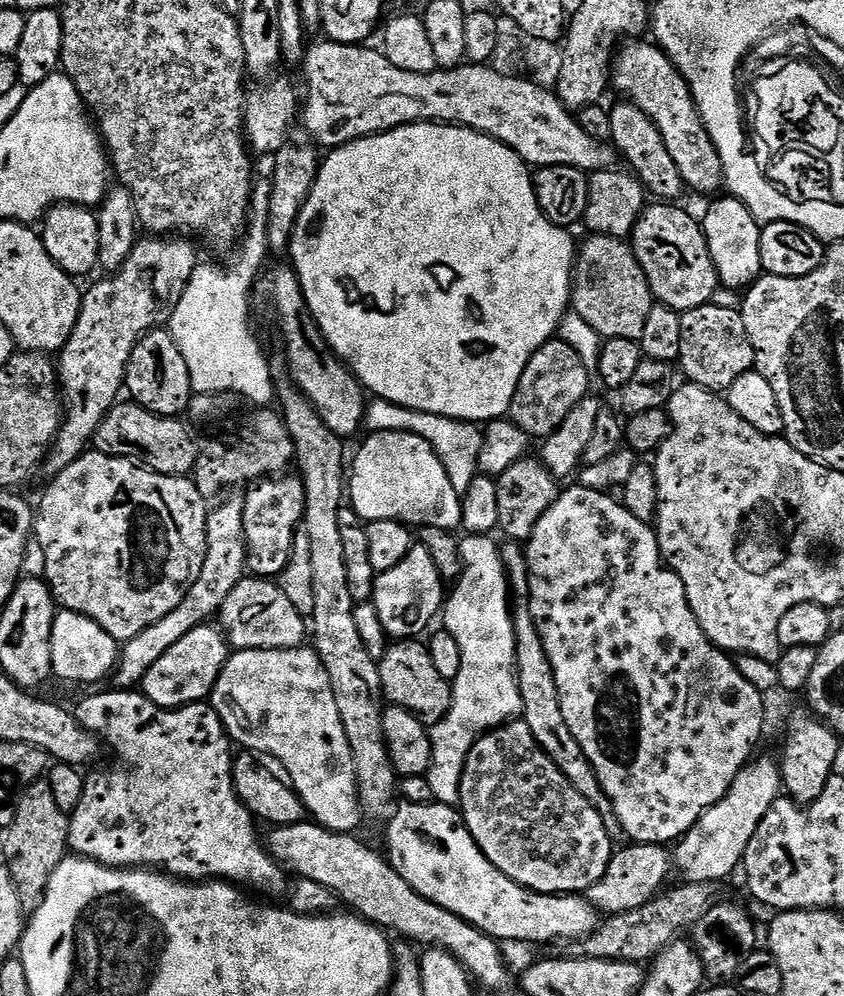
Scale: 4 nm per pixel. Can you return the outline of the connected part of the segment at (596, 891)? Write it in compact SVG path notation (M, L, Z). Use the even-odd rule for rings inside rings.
M663 844L627 845L629 848L613 851L612 861L608 864L606 874L598 878L586 890L586 899L596 907L597 913L611 914L634 910L646 902L655 900L658 893L665 887L668 875L674 872L674 856Z

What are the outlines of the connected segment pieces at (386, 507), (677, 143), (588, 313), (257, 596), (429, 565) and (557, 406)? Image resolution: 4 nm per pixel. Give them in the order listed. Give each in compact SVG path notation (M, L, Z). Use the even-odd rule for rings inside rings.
M372 432L350 460L346 496L364 522L399 520L409 526L456 530L461 527L462 496L454 490L440 456L412 432Z
M632 38L628 44L615 53L614 63L610 69L610 84L621 92L629 104L638 106L638 110L652 119L670 150L670 158L678 166L685 185L696 192L716 192L724 184L722 162L718 150L704 129L704 123L692 97L692 88L688 80L674 66L674 62L655 43L647 44L644 38Z
M592 234L587 238L589 240L585 244L579 245L576 262L572 266L571 311L586 318L586 322L590 322L590 326L594 326L594 330L602 338L610 340L626 338L639 342L642 338L642 330L646 330L646 318L650 318L654 297L646 282L646 274L638 262L638 258L632 252L631 243L625 242L618 236Z
M249 575L230 590L230 598L220 607L218 624L233 649L254 648L269 652L275 648L298 648L306 640L306 620L286 598L279 583Z
M413 546L402 562L393 568L385 568L376 577L371 603L382 618L382 626L389 637L406 640L419 637L419 632L428 628L432 619L441 615L446 599L446 584L440 579L440 572L434 566L434 558L423 546Z
M553 338L551 340L547 340L545 344L539 348L539 350L533 354L530 359L526 362L526 366L522 370L522 376L520 378L520 381L518 382L518 386L514 390L514 398L510 402L510 406L508 407L508 416L510 417L510 420L515 423L516 425L523 425L525 423L524 416L564 416L560 418L568 418L573 415L577 411L576 403L579 402L580 399L583 398L584 395L588 392L588 376L590 376L590 370L588 367L585 366L584 360L581 358L581 356L573 350L571 346L569 346L564 340L561 340L559 338Z

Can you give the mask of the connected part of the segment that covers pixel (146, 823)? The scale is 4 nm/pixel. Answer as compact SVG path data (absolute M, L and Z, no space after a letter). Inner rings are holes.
M111 691L86 697L74 708L74 715L87 732L103 743L105 740L124 765L85 779L82 798L68 821L69 849L99 864L151 866L190 882L215 878L249 889L274 887L280 880L281 865L262 843L262 836L252 828L240 828L240 824L253 823L254 817L236 793L232 781L234 744L216 709L208 702L186 704L183 708L159 708L144 697L143 691Z

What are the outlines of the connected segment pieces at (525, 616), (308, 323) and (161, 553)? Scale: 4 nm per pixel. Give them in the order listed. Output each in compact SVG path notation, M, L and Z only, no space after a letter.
M508 542L500 548L500 558L504 563L504 572L508 575L508 587L511 595L520 605L512 608L512 625L516 639L516 681L522 694L522 719L530 726L530 734L538 742L538 746L562 770L572 785L592 803L605 818L613 815L612 803L602 790L582 746L570 734L570 726L566 726L566 717L562 715L562 702L558 698L558 686L554 678L554 670L550 666L550 658L546 654L546 646L542 646L542 638L538 634L538 626L534 624L534 614L530 612L528 603L528 558L525 549L519 543Z
M284 262L272 272L272 281L268 284L268 292L272 295L272 304L276 307L276 316L280 319L280 332L284 335L284 348L288 351L288 368L290 379L296 387L300 388L306 394L306 398L318 410L322 422L334 430L334 434L341 438L349 438L360 430L366 415L366 397L365 389L362 387L356 375L349 370L348 365L343 364L341 360L332 352L332 348L326 342L318 322L310 314L308 303L304 297L304 291L300 285L300 279L296 276L296 270L291 263Z
M95 450L85 451L84 455L79 456L74 462L67 464L60 472L55 473L51 477L52 485L44 492L44 497L37 503L34 508L34 536L42 544L43 553L46 554L46 568L43 579L49 588L52 589L52 595L57 601L69 612L81 612L84 616L89 616L91 620L96 620L116 639L117 642L123 642L134 638L138 634L142 634L142 630L146 630L146 626L154 626L154 622L158 622L158 618L166 618L166 614L170 614L170 610L174 610L182 602L182 598L186 598L186 594L190 590L190 586L198 578L198 574L202 574L202 562L206 562L206 522L208 521L209 505L204 505L206 499L205 493L198 487L195 479L188 476L167 476L161 472L154 472L151 468L134 460L129 460L127 456L107 456Z

